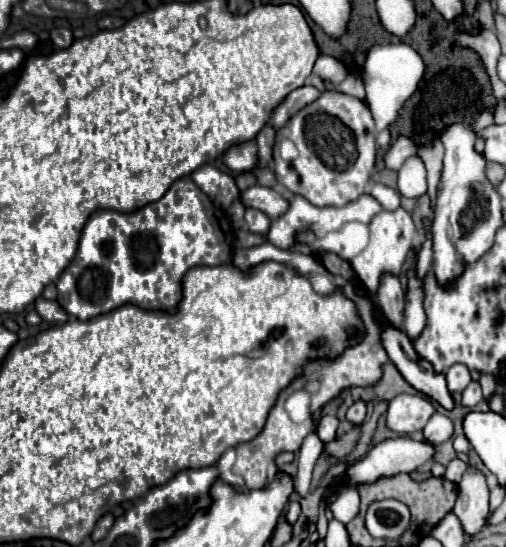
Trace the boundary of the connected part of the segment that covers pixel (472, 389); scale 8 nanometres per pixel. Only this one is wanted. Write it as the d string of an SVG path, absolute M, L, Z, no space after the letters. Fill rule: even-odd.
M473 380L465 390L463 390L463 406L467 406L467 408L473 408L473 406L477 406L479 402L481 402L481 386L479 386L479 382L477 380Z

